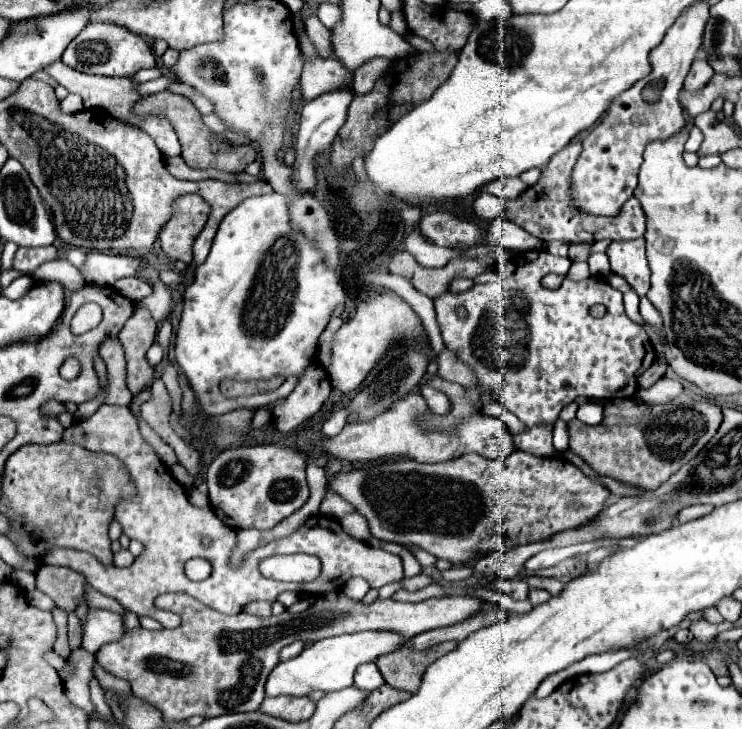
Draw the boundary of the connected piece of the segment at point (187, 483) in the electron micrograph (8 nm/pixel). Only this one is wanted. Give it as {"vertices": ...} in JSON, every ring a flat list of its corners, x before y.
{"vertices":[[175,464,175,466,171,468,171,472,173,472,173,476,179,480,179,484,181,484,181,486,185,486,187,490,189,490,189,488,193,488,193,476,191,476,183,466]]}

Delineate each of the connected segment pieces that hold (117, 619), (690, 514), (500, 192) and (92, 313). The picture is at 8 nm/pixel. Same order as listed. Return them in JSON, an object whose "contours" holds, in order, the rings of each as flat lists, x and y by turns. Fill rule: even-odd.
{"contours":[[[91,608,85,622,85,634,83,634,83,648,91,654,95,654,103,644,115,642,125,634,123,618,109,610,97,610]],[[691,506,691,508,685,508,683,512,679,512,679,522,689,522,689,520,695,520,695,518,701,518,705,514,709,514,713,508,711,506]],[[497,178,493,182,489,182,487,186,481,188,481,192,491,192,495,196,499,196,501,200,505,198,515,198,519,196,519,192,523,192,527,186,521,182,521,178]],[[83,304,77,314,71,320,71,332,73,334,83,334,91,328,95,328,101,322,101,308,97,304]]]}

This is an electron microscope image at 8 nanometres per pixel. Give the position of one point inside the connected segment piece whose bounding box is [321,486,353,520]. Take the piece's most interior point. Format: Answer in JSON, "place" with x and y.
{"place":[334,506]}

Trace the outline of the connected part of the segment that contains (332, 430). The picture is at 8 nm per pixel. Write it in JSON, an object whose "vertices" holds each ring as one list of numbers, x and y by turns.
{"vertices":[[345,408,337,410,325,424,323,424,323,436,335,436,345,424,347,424,347,418,349,418,349,412]]}

